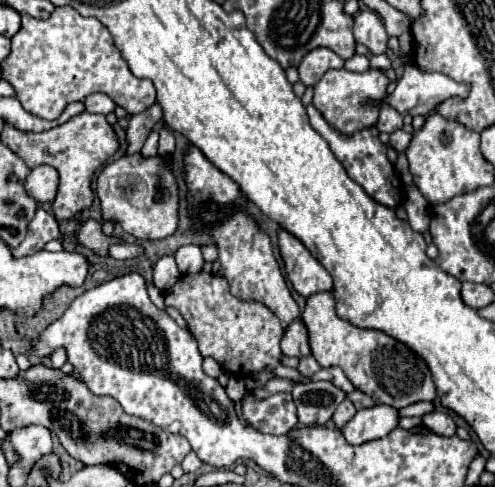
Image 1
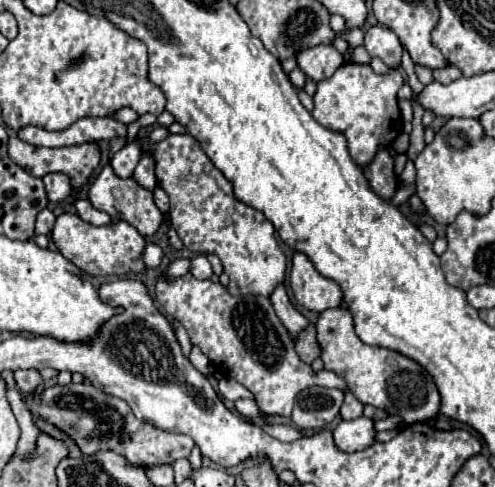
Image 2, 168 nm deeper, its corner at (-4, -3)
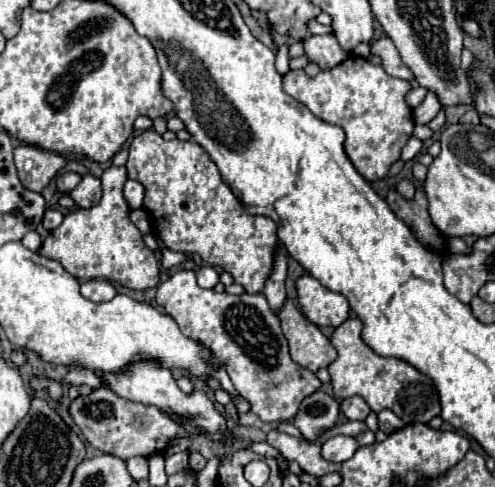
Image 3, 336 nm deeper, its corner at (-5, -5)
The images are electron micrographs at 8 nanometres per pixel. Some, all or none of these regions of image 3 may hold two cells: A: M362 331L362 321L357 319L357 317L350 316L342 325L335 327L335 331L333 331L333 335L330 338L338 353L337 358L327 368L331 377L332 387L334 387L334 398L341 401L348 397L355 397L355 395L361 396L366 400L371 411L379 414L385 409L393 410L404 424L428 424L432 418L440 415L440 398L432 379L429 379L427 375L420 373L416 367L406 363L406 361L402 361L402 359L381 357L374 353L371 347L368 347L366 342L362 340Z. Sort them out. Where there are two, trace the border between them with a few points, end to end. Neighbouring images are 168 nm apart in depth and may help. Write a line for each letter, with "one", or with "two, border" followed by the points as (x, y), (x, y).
A: one

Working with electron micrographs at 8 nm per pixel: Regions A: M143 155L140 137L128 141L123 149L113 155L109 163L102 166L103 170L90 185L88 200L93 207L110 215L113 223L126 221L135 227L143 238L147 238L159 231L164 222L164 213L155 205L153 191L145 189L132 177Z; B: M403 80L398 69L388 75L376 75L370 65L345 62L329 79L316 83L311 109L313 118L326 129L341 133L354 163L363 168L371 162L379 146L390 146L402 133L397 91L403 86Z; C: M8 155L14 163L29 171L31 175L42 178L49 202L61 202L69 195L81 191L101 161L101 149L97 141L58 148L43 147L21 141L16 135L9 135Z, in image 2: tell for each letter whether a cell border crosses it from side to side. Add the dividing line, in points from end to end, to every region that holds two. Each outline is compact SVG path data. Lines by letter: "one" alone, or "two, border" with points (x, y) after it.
A: two, border (109, 162), (112, 169), (121, 177), (131, 176)
B: one
C: two, border (41, 177), (48, 172), (63, 172), (69, 179), (72, 193)

